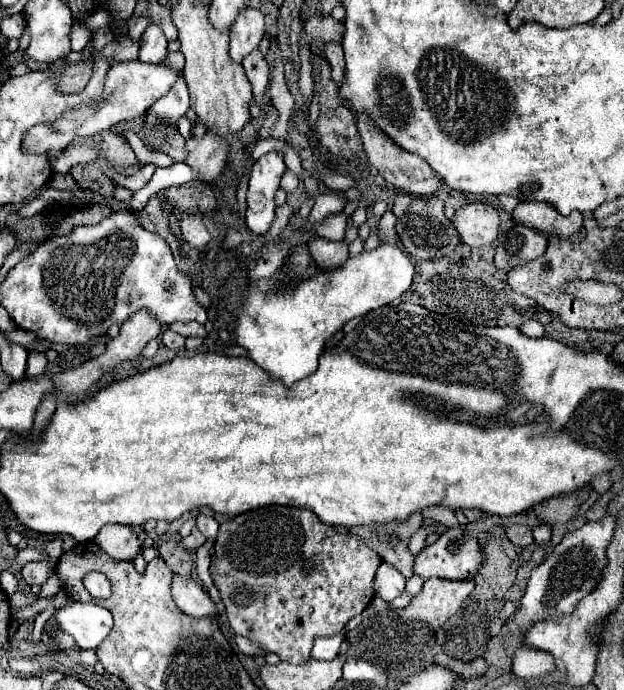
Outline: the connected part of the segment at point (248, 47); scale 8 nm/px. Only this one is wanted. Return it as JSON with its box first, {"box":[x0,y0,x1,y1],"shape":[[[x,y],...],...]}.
{"box":[229,8,263,62],"shape":[[[245,8],[239,12],[235,22],[231,24],[231,44],[229,54],[231,60],[241,62],[249,52],[253,52],[263,38],[263,12],[255,8]]]}

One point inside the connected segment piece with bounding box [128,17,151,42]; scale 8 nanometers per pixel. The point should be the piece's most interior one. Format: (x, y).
(135, 31)

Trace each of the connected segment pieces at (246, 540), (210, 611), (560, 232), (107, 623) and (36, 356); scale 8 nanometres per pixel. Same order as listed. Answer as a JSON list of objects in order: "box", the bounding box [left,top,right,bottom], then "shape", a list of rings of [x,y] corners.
[{"box":[211,506,381,664],"shape":[[[263,506],[243,512],[219,526],[211,560],[211,578],[221,594],[229,626],[235,634],[257,642],[285,662],[303,664],[309,660],[315,636],[339,634],[353,616],[369,606],[375,596],[373,578],[381,562],[379,554],[367,548],[357,536],[339,534],[307,508]]]},{"box":[171,576,215,618],"shape":[[[173,576],[171,584],[171,596],[175,604],[189,616],[193,618],[203,618],[203,616],[215,616],[215,604],[209,598],[207,590],[191,580],[183,580],[183,576]]]},{"box":[511,202,583,238],"shape":[[[521,202],[511,212],[513,220],[535,228],[543,234],[555,234],[561,238],[569,238],[583,226],[581,212],[571,212],[569,216],[561,216],[553,206],[545,202]]]},{"box":[55,602,113,650],"shape":[[[75,602],[55,612],[59,626],[71,634],[81,650],[95,650],[113,628],[113,616],[99,604]]]},{"box":[27,352,47,378],"shape":[[[29,352],[29,362],[27,362],[27,378],[43,376],[47,372],[47,358],[43,352]]]}]

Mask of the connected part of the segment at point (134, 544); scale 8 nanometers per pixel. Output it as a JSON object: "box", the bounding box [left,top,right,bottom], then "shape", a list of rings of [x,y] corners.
{"box":[95,524,142,560],"shape":[[[109,524],[107,528],[101,528],[99,536],[95,536],[95,542],[99,542],[99,548],[105,550],[113,560],[133,560],[141,552],[142,543],[129,528],[132,527]]]}

